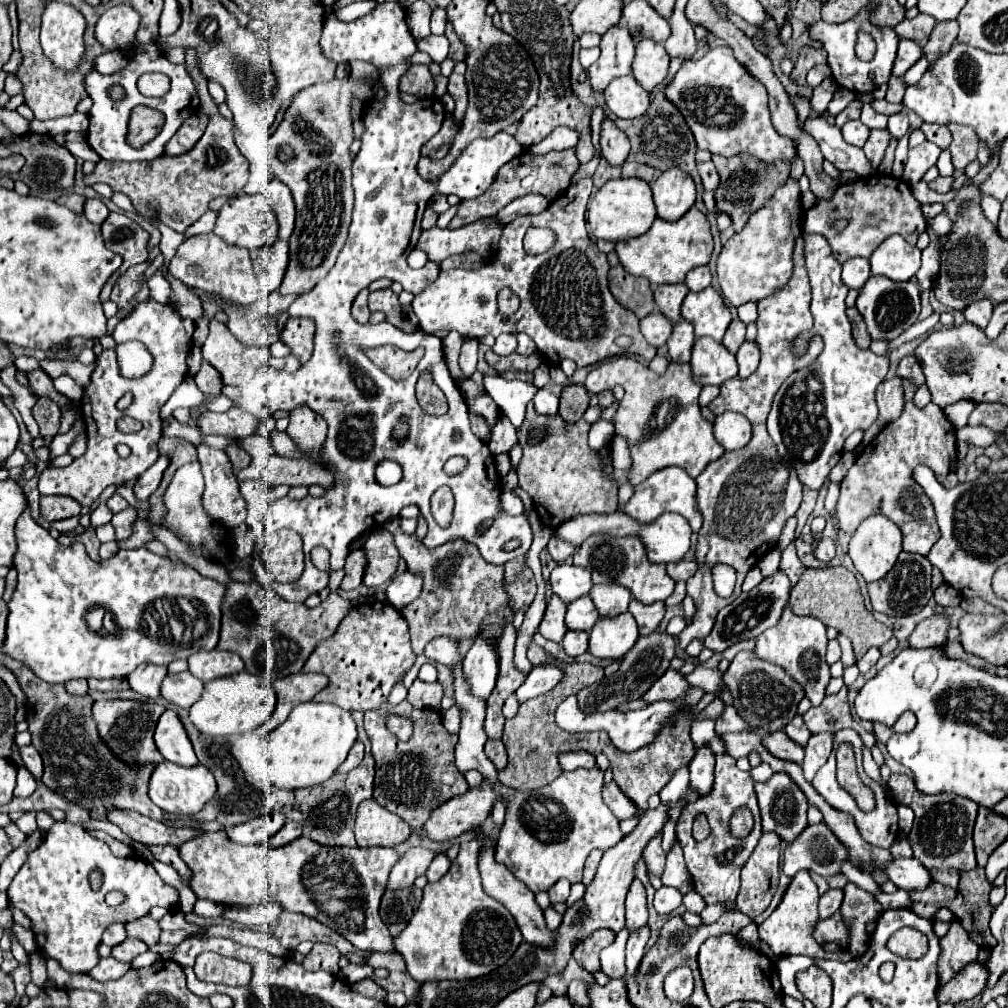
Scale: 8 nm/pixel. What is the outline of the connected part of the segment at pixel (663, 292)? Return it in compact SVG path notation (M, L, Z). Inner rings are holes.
M679 283L679 285L657 285L653 289L655 293L655 303L659 307L659 311L673 323L681 321L681 303L687 295L687 285Z

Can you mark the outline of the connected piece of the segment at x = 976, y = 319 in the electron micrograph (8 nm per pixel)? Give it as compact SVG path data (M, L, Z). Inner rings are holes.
M989 299L977 301L977 303L969 305L969 309L965 309L963 313L965 313L965 317L967 317L969 323L977 325L979 329L985 329L987 323L991 321L991 315L993 315L993 303Z

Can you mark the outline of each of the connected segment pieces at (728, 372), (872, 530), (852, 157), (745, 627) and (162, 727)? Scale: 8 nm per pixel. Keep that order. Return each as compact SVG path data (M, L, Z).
M701 337L693 345L691 371L693 381L699 385L721 385L737 375L737 361L735 355L729 353L721 343Z
M871 515L853 533L847 553L867 583L879 581L901 553L901 531L887 517Z
M819 117L807 119L803 127L819 143L823 157L829 159L837 169L855 171L859 177L867 177L867 175L875 173L873 165L867 161L863 149L845 143L839 127L833 125L833 129L831 129L831 125Z
M777 569L771 577L765 577L757 587L753 587L747 593L741 593L733 603L729 603L725 609L719 611L713 631L709 633L709 637L705 637L705 647L709 647L715 653L721 653L739 641L755 639L765 629L775 627L789 601L789 591L791 591L791 581L787 573L783 569Z
M167 709L159 717L159 723L155 729L155 745L159 753L171 763L177 763L183 767L195 767L199 763L183 723L179 721L177 713L171 709Z

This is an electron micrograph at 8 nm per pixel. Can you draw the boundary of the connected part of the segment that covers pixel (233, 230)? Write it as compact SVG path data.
M237 195L231 197L217 215L217 223L213 229L225 243L245 247L245 249L259 249L265 245L273 245L277 239L277 219L273 209L269 209L265 197L261 195Z

